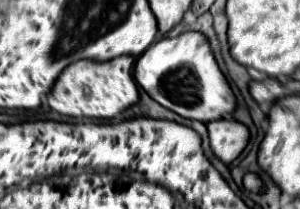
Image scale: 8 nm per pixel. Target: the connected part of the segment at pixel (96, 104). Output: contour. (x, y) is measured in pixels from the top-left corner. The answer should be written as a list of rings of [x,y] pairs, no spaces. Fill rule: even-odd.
[[[118,57],[104,63],[78,61],[66,67],[66,71],[54,83],[48,105],[54,113],[64,117],[90,117],[90,119],[112,119],[130,105],[138,103],[138,85],[132,79],[134,57]]]

